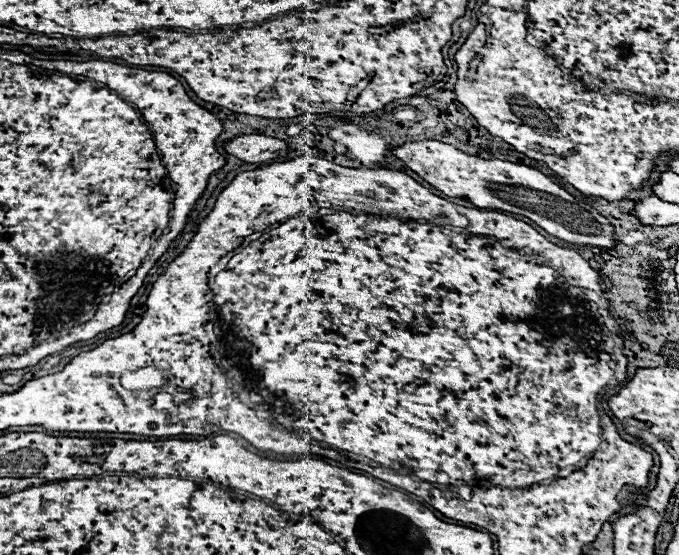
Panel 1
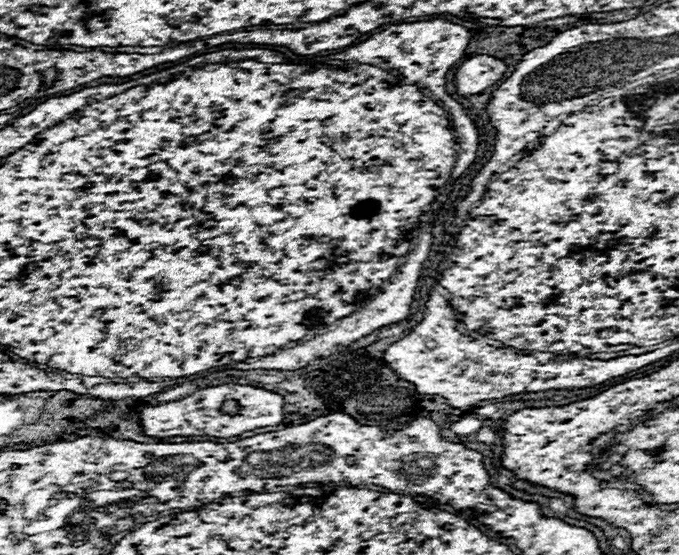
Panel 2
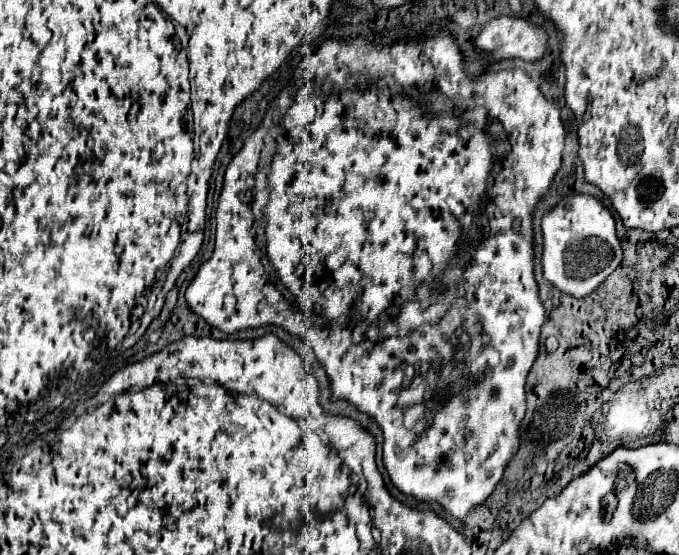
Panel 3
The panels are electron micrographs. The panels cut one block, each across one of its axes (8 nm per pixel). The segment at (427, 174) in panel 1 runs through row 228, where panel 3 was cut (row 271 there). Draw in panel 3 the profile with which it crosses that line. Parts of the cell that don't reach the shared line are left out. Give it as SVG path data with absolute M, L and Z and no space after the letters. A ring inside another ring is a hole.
M576 194L560 200L558 206L542 218L542 234L544 276L558 290L570 296L588 296L622 262L622 242L616 234L616 220L596 196Z

